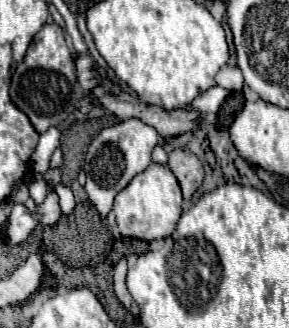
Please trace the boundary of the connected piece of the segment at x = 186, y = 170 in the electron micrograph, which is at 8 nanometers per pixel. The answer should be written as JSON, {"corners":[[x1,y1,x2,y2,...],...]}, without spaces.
{"corners":[[176,149,168,155,168,167,176,175,180,187,182,187,184,199,190,201,204,179,204,167,202,167,200,159,186,149]]}

